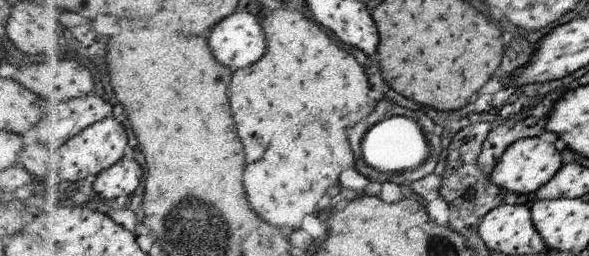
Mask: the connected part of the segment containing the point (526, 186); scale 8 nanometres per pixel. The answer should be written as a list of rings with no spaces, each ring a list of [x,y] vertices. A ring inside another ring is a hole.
[[[527,137],[516,140],[503,151],[489,178],[493,184],[509,192],[518,195],[531,194],[550,181],[559,170],[561,170],[561,158],[555,152],[555,148],[543,142],[539,144],[539,137]]]

